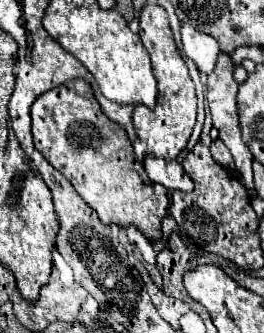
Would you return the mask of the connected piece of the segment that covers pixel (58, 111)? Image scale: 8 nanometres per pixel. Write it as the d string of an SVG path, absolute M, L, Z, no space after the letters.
M80 78L44 92L32 104L34 146L68 178L104 224L136 226L146 238L160 240L160 222L168 216L170 206L168 190L146 176L144 166L134 156L126 130L112 122L88 92L90 86Z

